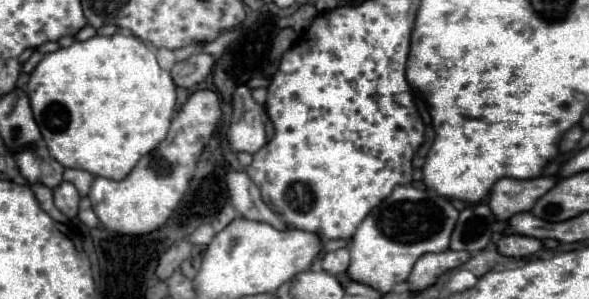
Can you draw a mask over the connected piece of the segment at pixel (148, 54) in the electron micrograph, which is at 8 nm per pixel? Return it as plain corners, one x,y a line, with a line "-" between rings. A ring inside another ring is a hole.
116,32
44,54
30,74
28,98
52,158
64,168
80,168
94,176
122,180
144,154
152,152
166,138
176,108
176,86
172,76
158,66
152,46
136,36

